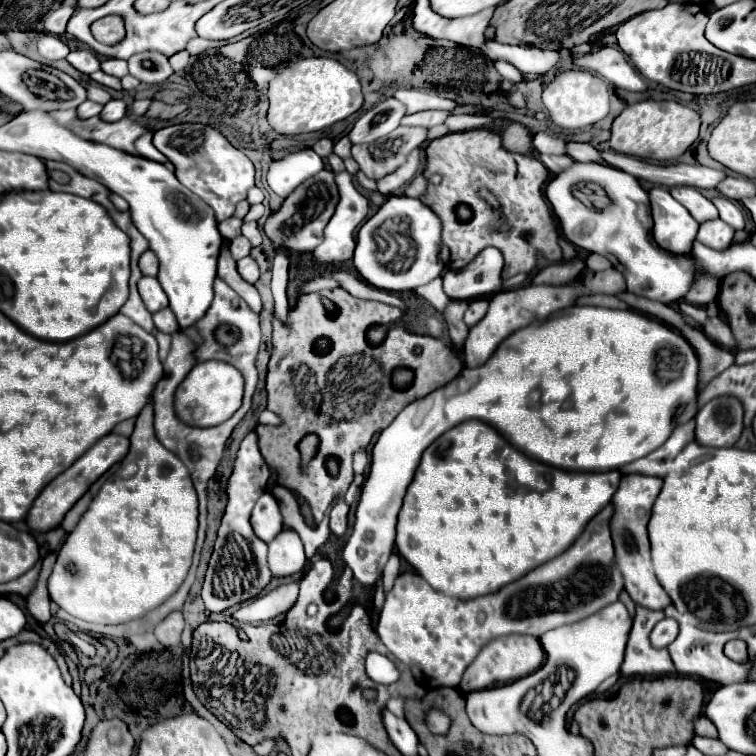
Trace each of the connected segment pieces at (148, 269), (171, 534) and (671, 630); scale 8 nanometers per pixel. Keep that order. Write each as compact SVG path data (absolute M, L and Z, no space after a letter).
M145 251L145 253L139 257L139 269L141 269L143 275L151 275L151 277L157 275L159 263L157 263L157 257L155 257L153 251Z
M153 399L137 417L135 431L131 435L131 449L125 461L139 463L139 471L129 479L107 479L103 483L101 491L91 501L77 527L63 543L57 563L47 581L49 595L61 609L91 623L127 623L157 609L185 581L195 549L197 495L189 479L189 471L183 467L183 461L173 451L167 451L155 437Z
M665 617L663 621L659 621L650 634L650 642L652 646L655 647L655 649L663 649L663 647L667 647L667 645L677 637L677 633L679 633L677 627L679 627L679 625L677 625L675 619Z

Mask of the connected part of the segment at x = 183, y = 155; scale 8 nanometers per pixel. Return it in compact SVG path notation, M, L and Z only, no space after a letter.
M201 123L169 125L155 131L153 145L171 161L177 179L195 195L199 195L209 207L213 207L217 221L233 217L235 205L243 201L247 191L255 185L253 163L213 127Z

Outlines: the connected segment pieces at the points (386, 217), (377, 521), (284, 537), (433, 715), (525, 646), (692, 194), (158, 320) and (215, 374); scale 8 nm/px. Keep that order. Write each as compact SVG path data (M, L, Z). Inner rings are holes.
M391 195L357 233L355 269L377 289L411 291L421 287L443 273L443 263L439 261L441 231L443 223L439 215L419 199Z
M571 305L571 307L565 307L561 311L555 311L553 315L549 315L547 319L543 321L533 321L531 325L523 327L523 329L517 329L515 333L511 333L499 347L497 351L491 355L491 359L477 367L477 369L463 369L463 373L453 379L451 383L447 383L445 387L439 387L435 389L433 393L413 401L411 405L407 405L397 417L395 421L379 435L377 443L371 451L371 468L363 487L361 487L361 497L359 497L359 503L357 503L357 511L355 511L355 523L353 525L352 533L343 549L343 561L347 561L347 565L353 569L355 573L355 579L365 587L365 589L373 589L375 583L377 583L377 577L383 573L383 567L389 559L389 555L393 553L393 547L395 547L395 523L397 523L397 513L401 509L401 503L403 503L403 497L405 497L405 491L415 475L415 469L419 467L421 463L421 457L423 457L423 451L437 439L441 437L445 431L449 431L451 427L467 421L467 419L481 419L489 425L493 425L515 449L519 449L521 453L541 461L541 463L547 463L547 465L553 465L553 467L559 467L559 469L567 469L567 471L615 471L615 469L621 469L623 465L629 465L645 455L649 455L651 451L659 449L667 439L669 435L675 431L677 425L681 425L679 421L679 407L681 405L687 405L689 403L689 397L697 397L697 385L699 385L699 361L695 357L695 351L691 349L691 345L679 335L675 333L673 329L669 329L667 325L661 325L661 321L653 319L653 317L647 317L639 311L619 311L619 309L605 309L605 307L579 307L579 305ZM663 347L669 347L669 349L675 349L677 351L677 357L681 361L677 361L677 369L657 369L657 351L663 349ZM645 441L649 441L649 447L641 447Z
M285 529L269 543L269 569L273 577L289 577L307 565L303 541L293 529Z
M429 711L427 713L427 725L433 733L445 733L449 729L449 717L441 715L441 711Z
M507 635L507 637L493 639L491 643L487 643L487 647L483 647L483 651L479 651L475 661L465 669L463 695L471 693L471 691L481 691L487 687L505 685L505 683L517 681L521 677L527 677L527 675L535 673L543 665L543 661L545 661L543 645L533 635Z
M681 185L681 187L671 187L669 191L693 215L693 219L697 219L699 223L709 221L709 219L717 219L715 205L707 197L703 197L699 189Z
M167 307L167 309L161 309L157 313L153 313L153 321L155 321L155 327L163 333L175 333L179 331L179 323L173 315L173 311Z
M203 361L197 363L175 391L175 413L191 427L211 427L227 421L243 399L243 375L229 363Z

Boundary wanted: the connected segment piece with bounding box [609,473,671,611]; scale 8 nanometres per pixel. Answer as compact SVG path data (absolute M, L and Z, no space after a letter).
M631 473L623 475L619 489L615 491L611 503L613 503L613 517L609 523L611 529L611 539L615 547L615 561L621 569L623 575L623 585L629 597L633 599L635 605L651 609L651 611L661 611L667 605L671 605L671 597L667 591L661 587L657 581L653 567L651 567L651 555L649 555L649 539L647 539L647 523L651 515L651 507L663 487L661 477L651 477L651 475L641 475L641 473Z

